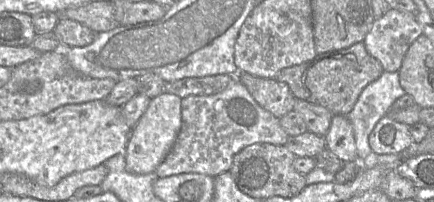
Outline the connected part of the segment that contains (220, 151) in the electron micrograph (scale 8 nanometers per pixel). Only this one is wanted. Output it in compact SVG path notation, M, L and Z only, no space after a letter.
M238 78L218 94L181 98L181 115L179 134L155 170L159 178L181 173L215 177L230 170L233 157L244 147L254 143L285 145L290 137L282 128L280 118L263 109Z

